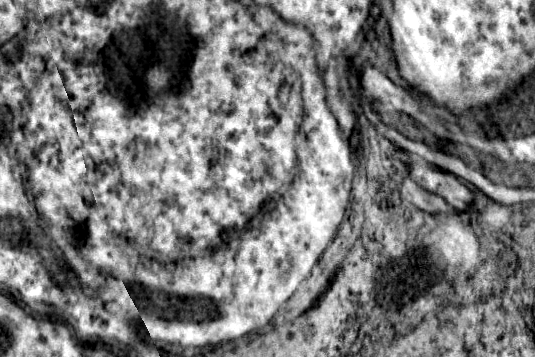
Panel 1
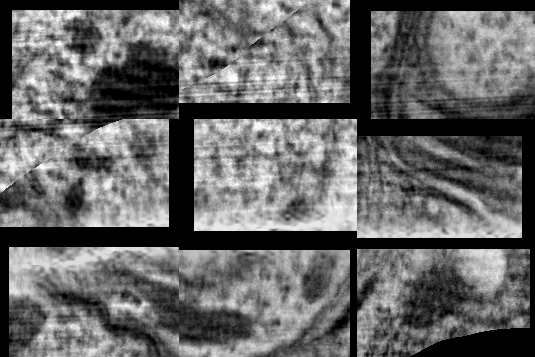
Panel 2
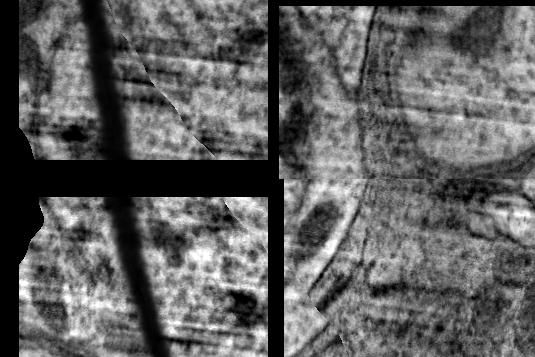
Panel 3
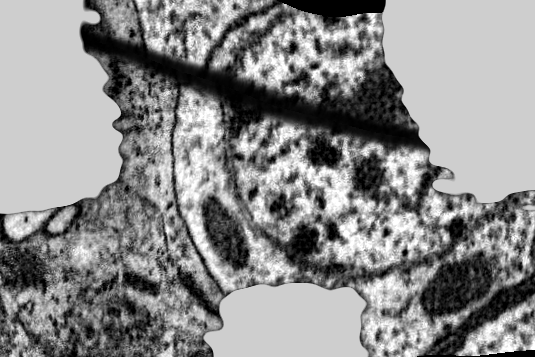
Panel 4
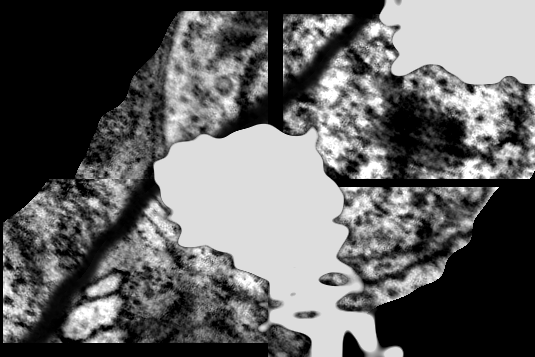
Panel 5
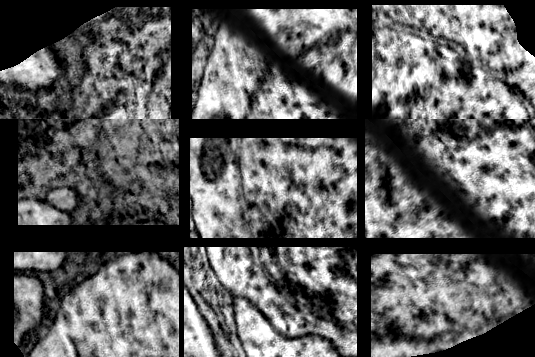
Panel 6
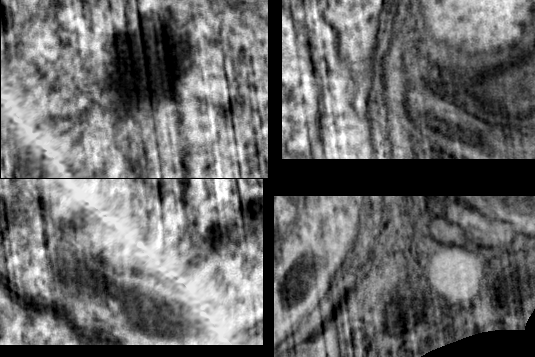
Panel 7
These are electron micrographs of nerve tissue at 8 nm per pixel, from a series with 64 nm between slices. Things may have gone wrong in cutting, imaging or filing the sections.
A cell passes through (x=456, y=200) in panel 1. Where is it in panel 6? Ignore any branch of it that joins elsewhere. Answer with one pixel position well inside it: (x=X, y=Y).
(x=27, y=219)

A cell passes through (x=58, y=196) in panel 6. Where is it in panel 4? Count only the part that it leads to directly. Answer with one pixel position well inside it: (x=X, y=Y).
(x=63, y=219)

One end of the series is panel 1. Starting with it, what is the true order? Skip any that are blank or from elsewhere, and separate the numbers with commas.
1, 2, 7, 5, 4, 3, 6

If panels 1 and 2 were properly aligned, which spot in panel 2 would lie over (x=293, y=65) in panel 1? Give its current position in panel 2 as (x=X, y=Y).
(x=300, y=57)

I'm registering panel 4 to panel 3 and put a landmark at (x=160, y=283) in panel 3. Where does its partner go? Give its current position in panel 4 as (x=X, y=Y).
(x=382, y=214)

